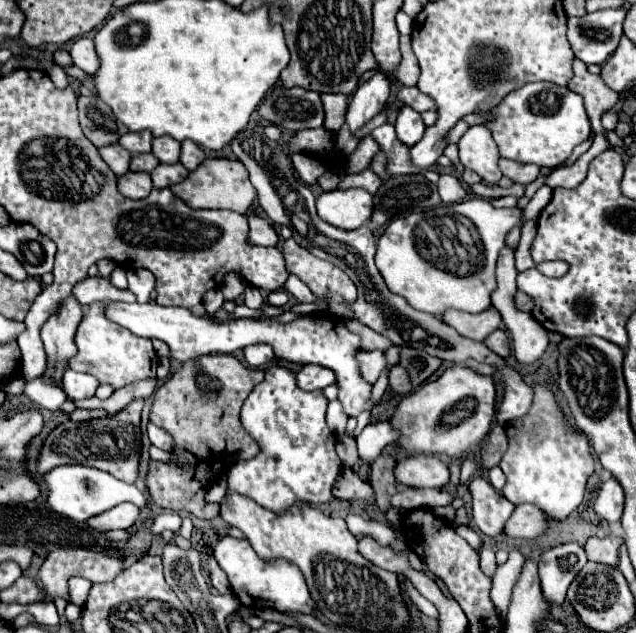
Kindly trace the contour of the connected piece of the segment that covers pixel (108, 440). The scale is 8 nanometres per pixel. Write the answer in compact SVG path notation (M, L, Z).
M135 400L119 414L115 414L115 418L89 420L79 424L69 420L59 424L55 430L49 432L47 440L43 442L37 460L37 472L45 474L61 464L85 464L105 470L127 484L133 484L137 478L137 462L141 452L141 430L139 430L141 408L143 408L143 400Z

